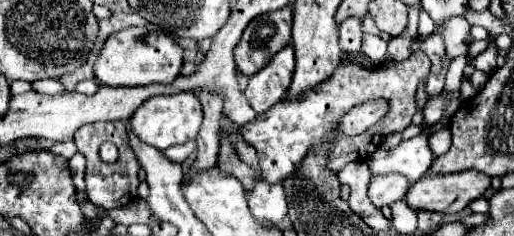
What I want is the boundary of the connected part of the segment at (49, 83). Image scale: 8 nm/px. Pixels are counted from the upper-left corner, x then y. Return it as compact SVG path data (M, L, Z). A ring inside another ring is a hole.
M39 79L35 83L31 83L33 91L37 93L49 93L49 95L57 95L57 93L63 93L63 85L57 81L57 79Z

